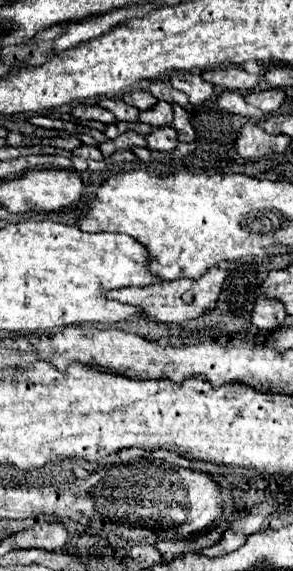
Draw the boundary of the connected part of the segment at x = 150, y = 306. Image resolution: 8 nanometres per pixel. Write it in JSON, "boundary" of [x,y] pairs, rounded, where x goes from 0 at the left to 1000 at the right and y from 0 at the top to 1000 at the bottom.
{"boundary":[[[734,466],[734,469],[706,473],[679,490],[631,490],[631,487],[625,490],[563,490],[563,494],[509,497],[509,501],[488,501],[488,504],[386,508],[365,518],[386,522],[386,525],[413,525],[427,532],[454,532],[454,536],[488,539],[488,553],[509,557],[509,560],[618,567],[631,560],[713,550],[734,539],[775,483],[782,483],[782,473],[761,473],[761,469]]]}

